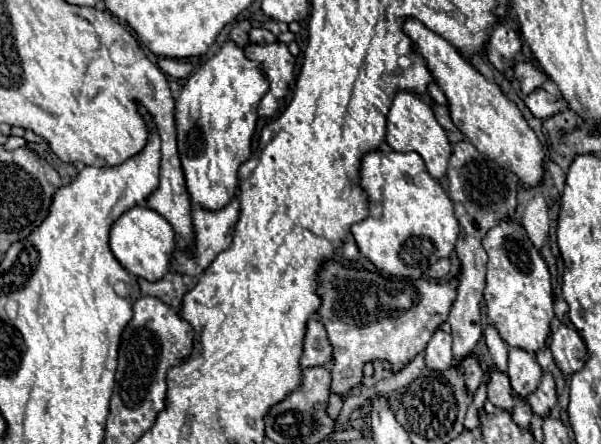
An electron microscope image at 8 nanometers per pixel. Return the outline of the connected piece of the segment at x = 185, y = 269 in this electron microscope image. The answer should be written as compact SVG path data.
M235 196L221 210L207 210L201 206L193 208L195 244L191 254L177 250L177 270L181 274L201 274L211 260L231 246L233 228L239 220L239 196Z

